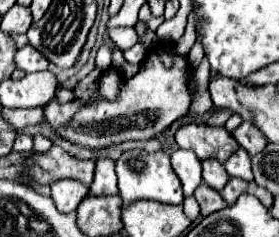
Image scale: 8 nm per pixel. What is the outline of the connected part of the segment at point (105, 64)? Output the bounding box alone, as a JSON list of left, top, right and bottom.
[96,45,112,71]

